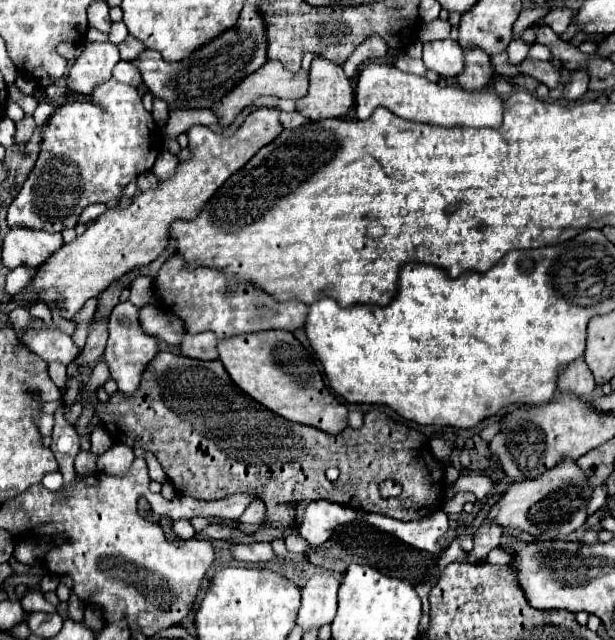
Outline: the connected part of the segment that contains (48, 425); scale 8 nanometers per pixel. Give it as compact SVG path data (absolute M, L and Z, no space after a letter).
M40 413L36 417L36 424L38 426L39 432L42 436L49 436L52 434L54 427L54 416L53 414Z

